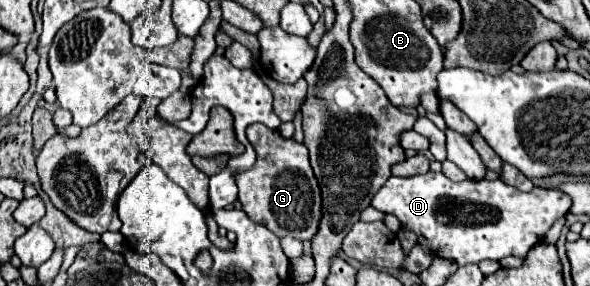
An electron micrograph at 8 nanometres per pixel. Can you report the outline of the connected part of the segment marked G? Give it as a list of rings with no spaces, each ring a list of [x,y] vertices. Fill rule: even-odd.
[[[251,124],[247,138],[257,152],[253,168],[237,174],[239,202],[243,210],[259,224],[265,224],[275,236],[313,240],[321,222],[321,188],[309,164],[307,148],[293,138],[283,138],[265,124]]]

